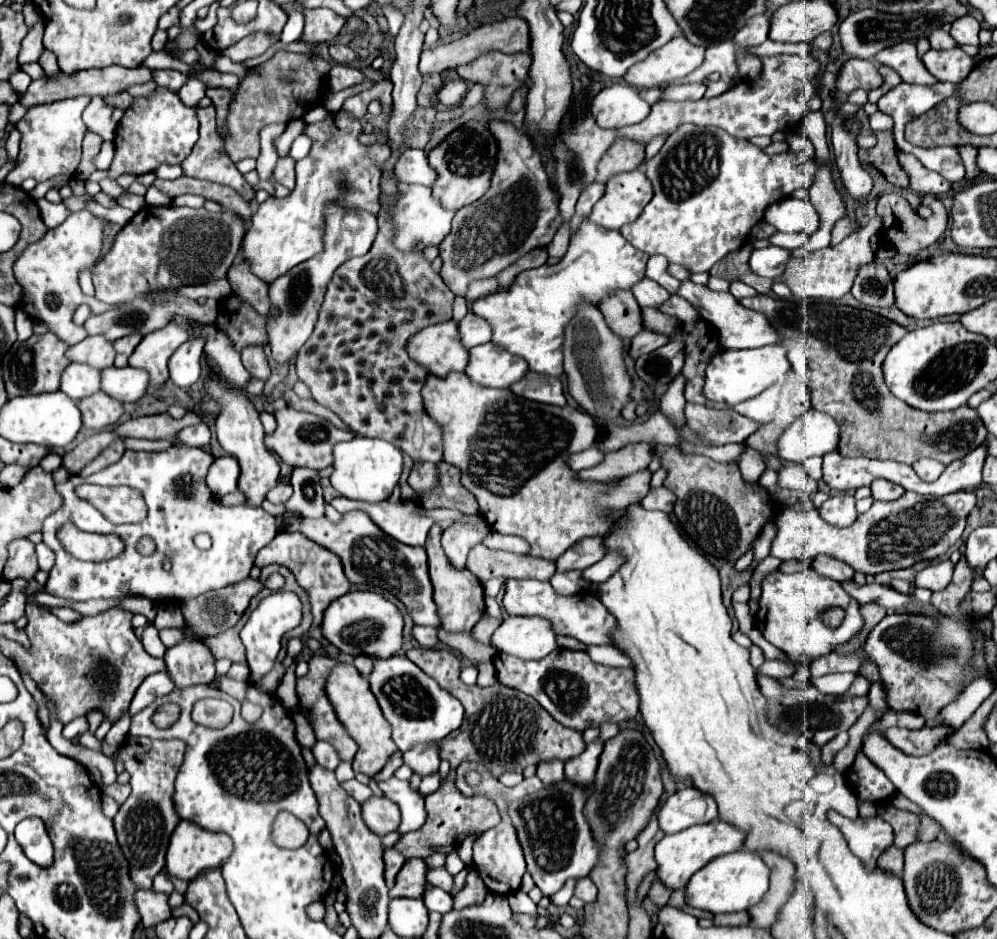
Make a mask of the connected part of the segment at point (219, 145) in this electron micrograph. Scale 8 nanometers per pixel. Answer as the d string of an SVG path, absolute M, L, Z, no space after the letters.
M207 107L207 109L197 109L197 119L201 123L199 127L199 141L195 143L191 155L181 163L185 175L189 177L197 177L197 179L207 179L207 181L215 181L215 183L223 183L223 185L229 185L233 187L237 193L241 193L245 199L253 201L253 187L243 179L243 175L237 171L237 167L231 163L231 159L227 157L227 153L223 151L223 141L217 133L217 127L215 127L215 107Z

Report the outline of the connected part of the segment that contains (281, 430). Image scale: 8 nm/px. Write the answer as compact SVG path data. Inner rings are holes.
M283 407L283 409L275 411L275 419L277 419L277 429L273 435L265 437L265 445L275 455L279 455L281 461L285 461L291 467L305 467L307 465L313 469L325 469L333 461L331 449L335 447L335 443L353 439L353 433L335 427L331 421L317 417L313 413L295 411L291 407Z

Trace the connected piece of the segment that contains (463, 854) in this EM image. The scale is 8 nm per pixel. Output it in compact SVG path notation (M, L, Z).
M475 831L475 833L469 833L469 837L459 845L459 849L457 849L457 853L459 853L459 857L461 857L461 861L469 867L473 861L471 861L471 845L473 845L473 841L475 841L475 837L479 835L479 831Z

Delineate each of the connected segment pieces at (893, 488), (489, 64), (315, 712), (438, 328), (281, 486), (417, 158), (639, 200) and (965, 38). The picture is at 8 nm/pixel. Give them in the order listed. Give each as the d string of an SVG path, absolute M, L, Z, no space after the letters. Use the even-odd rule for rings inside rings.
M873 481L871 483L871 495L873 499L877 501L893 501L893 499L899 499L899 495L903 495L903 487L901 485L895 485L891 481Z
M491 51L467 65L457 67L455 71L457 75L461 75L461 79L487 85L485 101L491 107L499 107L507 105L517 89L529 85L529 67L531 67L529 53L507 55Z
M313 655L309 659L309 673L303 675L303 677L297 677L297 695L299 695L299 709L309 719L309 723L313 725L317 739L329 741L339 751L339 757L343 761L353 761L357 745L355 745L355 741L351 741L351 735L345 733L347 729L343 729L343 723L339 721L339 717L335 717L335 709L333 709L333 705L331 705L331 701L327 697L327 691L325 691L327 677L331 675L331 669L335 669L335 665L339 665L339 663L341 661L337 657Z
M443 321L411 337L407 351L411 359L425 365L429 373L447 377L451 371L465 371L469 349L459 341L457 321Z
M279 481L277 487L267 493L267 499L269 499L271 503L275 503L275 505L281 505L281 503L285 503L285 501L291 497L291 493L293 493L293 491L291 491L291 485L287 485L285 481Z
M407 149L395 163L395 173L403 183L419 183L427 187L431 187L437 177L423 149Z
M639 169L621 173L613 179L617 181L609 181L609 191L605 191L603 199L593 207L589 221L605 229L619 231L641 215L653 197L653 189L647 175Z
M965 15L957 21L953 21L951 25L951 37L959 43L959 45L979 45L979 21L973 15Z

